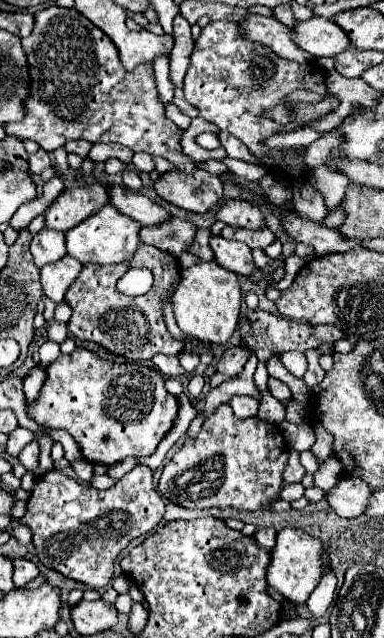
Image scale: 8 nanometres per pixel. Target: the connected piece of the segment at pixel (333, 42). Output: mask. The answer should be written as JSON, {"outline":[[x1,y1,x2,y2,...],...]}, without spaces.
{"outline":[[318,16,304,22,296,20,292,26,292,40,312,56,336,56,350,48,346,34,338,30,336,22]]}

